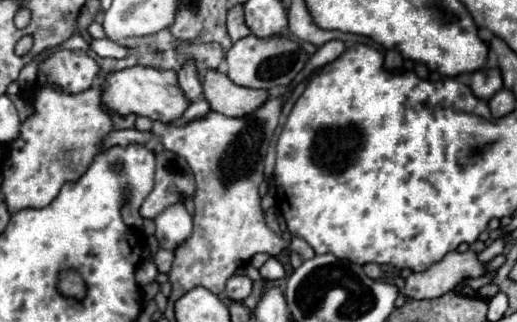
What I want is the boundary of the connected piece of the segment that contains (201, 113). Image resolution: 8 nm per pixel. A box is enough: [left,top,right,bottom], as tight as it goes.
[169,99,209,127]

